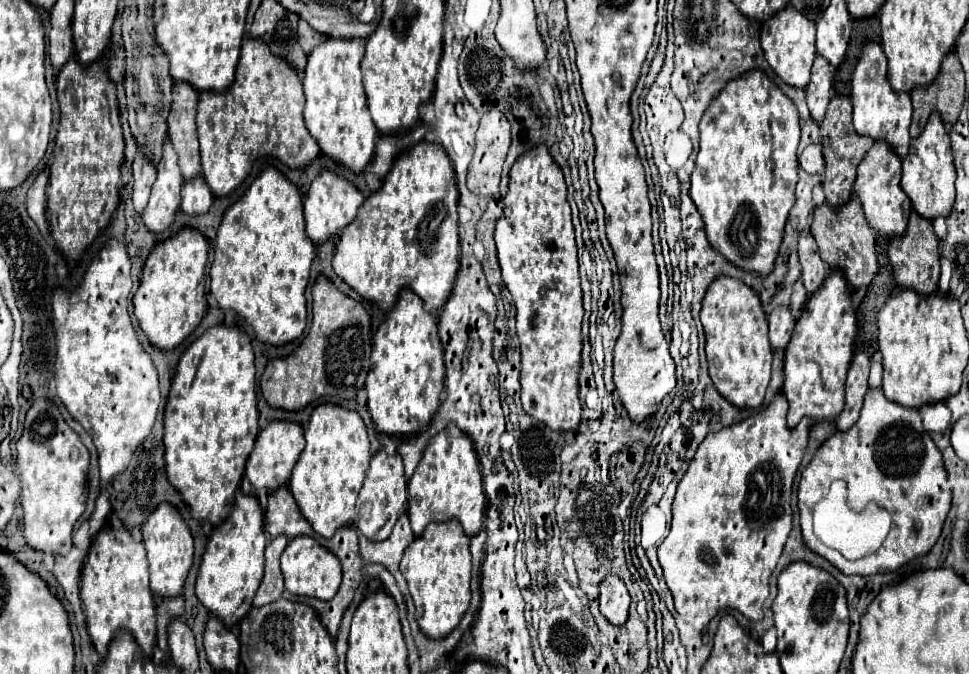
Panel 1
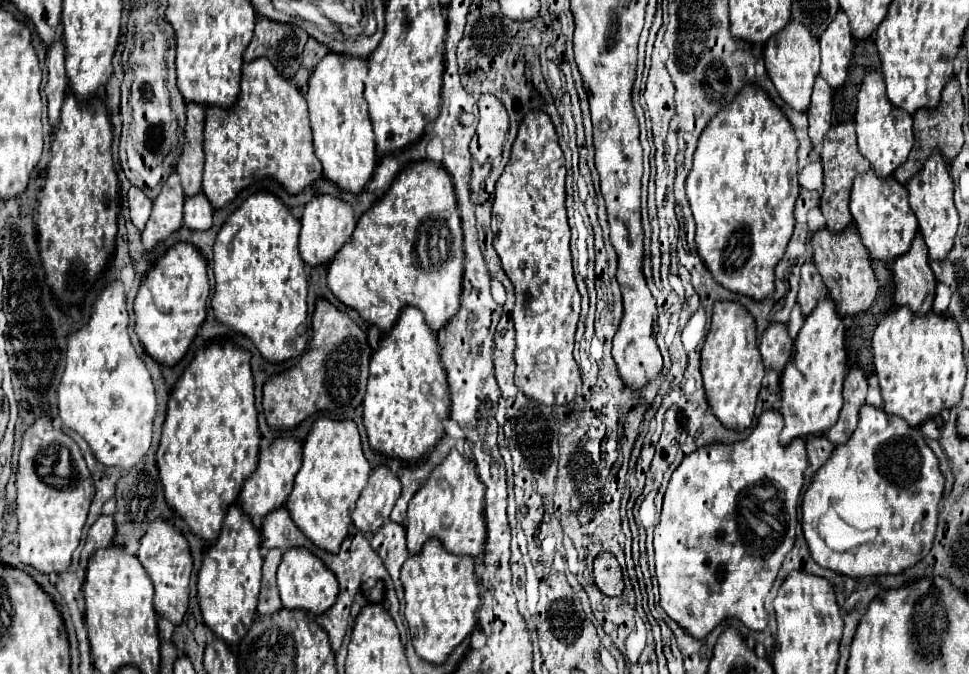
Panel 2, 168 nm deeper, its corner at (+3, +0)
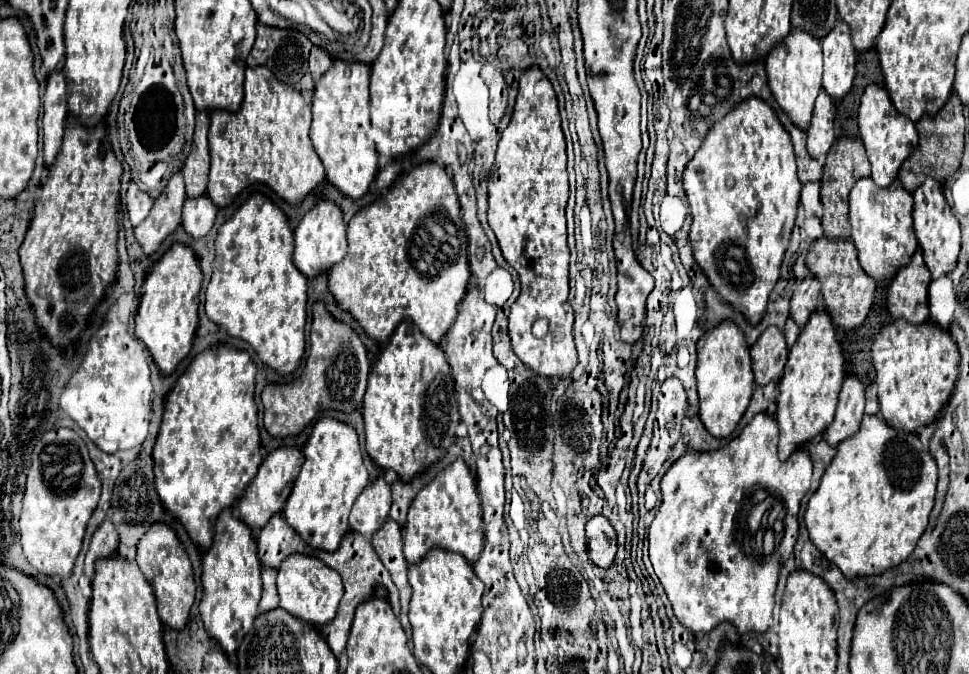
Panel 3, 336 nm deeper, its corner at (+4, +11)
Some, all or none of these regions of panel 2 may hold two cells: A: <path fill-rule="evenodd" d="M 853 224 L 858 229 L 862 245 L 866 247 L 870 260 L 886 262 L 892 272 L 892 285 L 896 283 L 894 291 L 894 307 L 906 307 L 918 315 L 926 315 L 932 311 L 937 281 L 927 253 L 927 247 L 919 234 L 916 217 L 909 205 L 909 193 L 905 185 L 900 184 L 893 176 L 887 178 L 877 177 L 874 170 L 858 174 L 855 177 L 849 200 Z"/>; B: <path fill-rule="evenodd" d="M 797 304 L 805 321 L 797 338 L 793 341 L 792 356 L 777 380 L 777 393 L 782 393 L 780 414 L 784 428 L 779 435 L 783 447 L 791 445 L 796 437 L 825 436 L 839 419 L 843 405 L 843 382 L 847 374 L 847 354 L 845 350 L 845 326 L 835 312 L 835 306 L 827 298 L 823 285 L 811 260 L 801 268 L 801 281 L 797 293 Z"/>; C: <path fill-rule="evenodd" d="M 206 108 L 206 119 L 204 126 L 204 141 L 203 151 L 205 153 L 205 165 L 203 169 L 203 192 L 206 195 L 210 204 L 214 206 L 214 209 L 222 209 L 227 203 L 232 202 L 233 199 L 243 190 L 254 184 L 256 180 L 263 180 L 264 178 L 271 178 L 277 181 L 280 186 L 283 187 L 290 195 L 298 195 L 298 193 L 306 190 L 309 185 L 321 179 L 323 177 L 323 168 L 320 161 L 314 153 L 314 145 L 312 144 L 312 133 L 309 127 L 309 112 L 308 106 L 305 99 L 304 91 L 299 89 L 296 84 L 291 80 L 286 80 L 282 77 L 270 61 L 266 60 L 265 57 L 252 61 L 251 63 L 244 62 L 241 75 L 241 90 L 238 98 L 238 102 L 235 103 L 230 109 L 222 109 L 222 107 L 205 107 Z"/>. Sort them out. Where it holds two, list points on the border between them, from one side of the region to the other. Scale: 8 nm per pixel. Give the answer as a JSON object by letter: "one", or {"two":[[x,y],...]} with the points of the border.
{"A":{"two":[[918,234],[913,239],[909,248],[890,265]]},"B":{"two":[[827,298],[823,298],[804,317]]},"C":"one"}

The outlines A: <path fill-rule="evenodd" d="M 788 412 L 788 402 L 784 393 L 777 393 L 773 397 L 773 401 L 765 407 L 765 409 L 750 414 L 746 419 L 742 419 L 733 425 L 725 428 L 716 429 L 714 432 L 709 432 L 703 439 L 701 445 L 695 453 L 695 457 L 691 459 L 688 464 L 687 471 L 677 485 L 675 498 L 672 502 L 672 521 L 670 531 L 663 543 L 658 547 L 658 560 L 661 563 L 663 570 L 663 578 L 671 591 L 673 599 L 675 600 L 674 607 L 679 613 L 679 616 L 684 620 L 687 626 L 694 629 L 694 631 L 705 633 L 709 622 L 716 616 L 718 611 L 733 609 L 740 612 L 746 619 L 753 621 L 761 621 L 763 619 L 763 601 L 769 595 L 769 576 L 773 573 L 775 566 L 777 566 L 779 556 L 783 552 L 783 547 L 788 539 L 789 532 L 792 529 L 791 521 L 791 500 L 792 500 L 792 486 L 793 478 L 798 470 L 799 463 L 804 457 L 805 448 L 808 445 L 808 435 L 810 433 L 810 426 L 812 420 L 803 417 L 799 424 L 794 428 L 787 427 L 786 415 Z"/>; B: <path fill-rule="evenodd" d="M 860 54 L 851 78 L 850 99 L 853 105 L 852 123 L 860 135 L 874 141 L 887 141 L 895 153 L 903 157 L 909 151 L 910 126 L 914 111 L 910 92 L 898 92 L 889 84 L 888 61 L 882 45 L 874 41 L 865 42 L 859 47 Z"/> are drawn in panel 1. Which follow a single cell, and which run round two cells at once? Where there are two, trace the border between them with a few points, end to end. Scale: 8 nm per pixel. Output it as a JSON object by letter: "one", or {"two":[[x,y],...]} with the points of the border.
{"A":"one","B":"one"}

